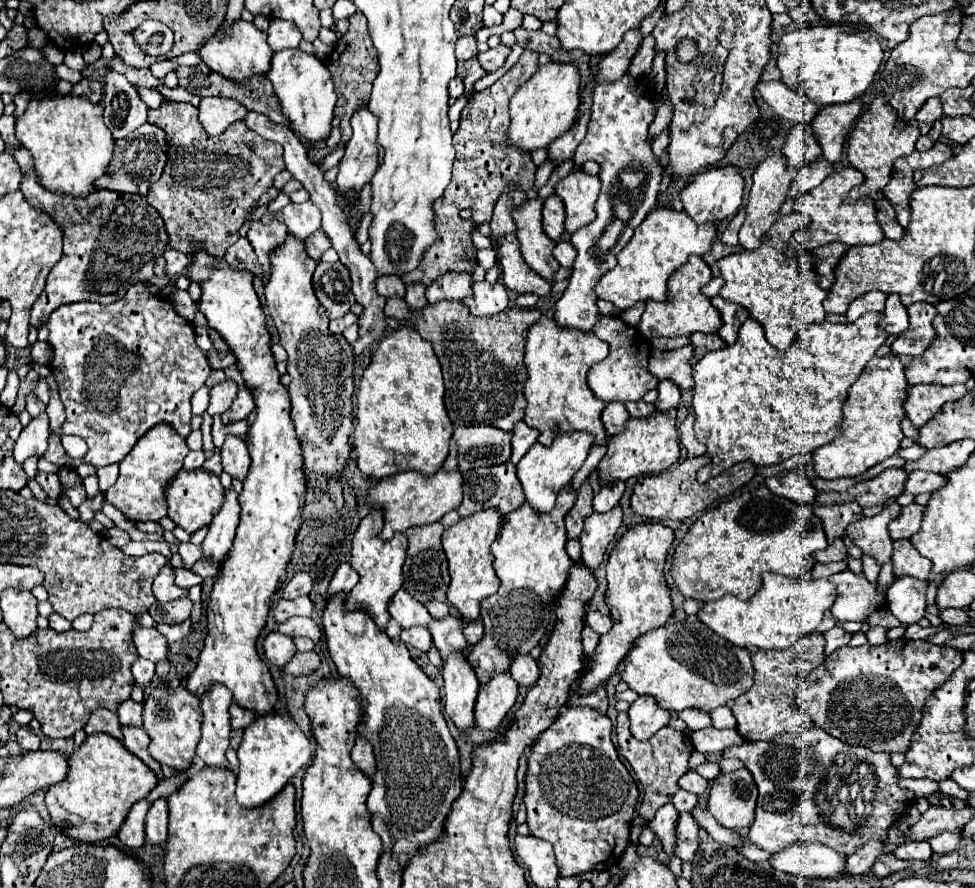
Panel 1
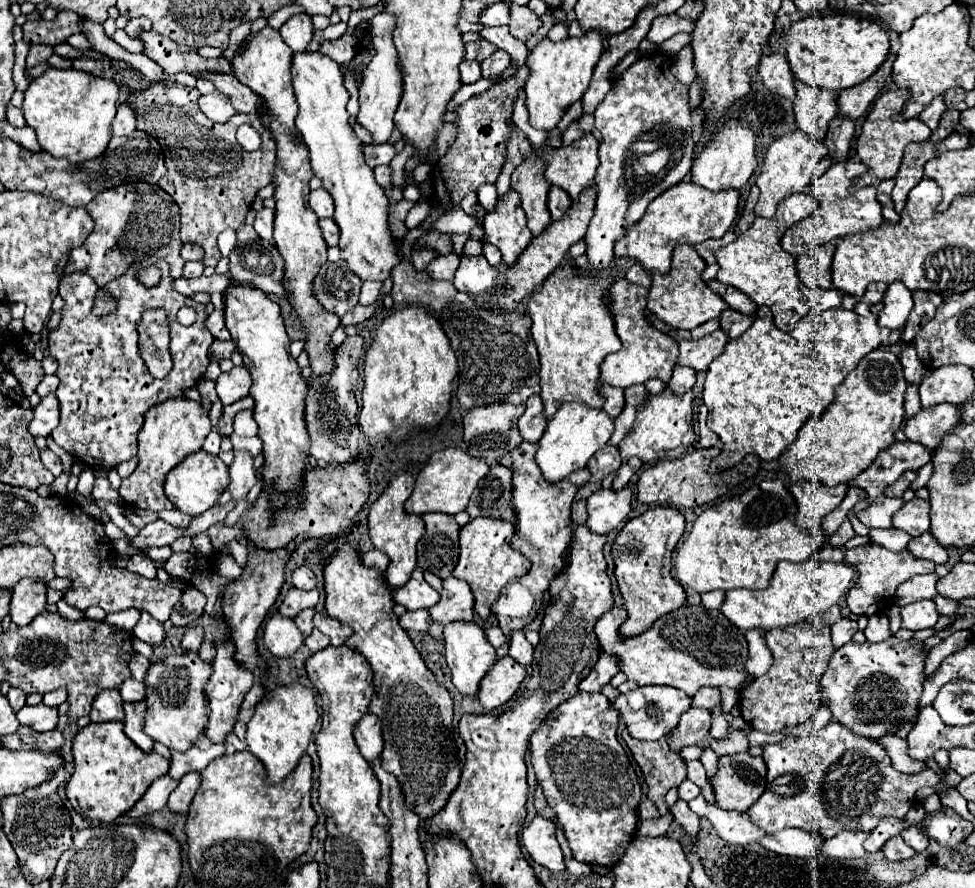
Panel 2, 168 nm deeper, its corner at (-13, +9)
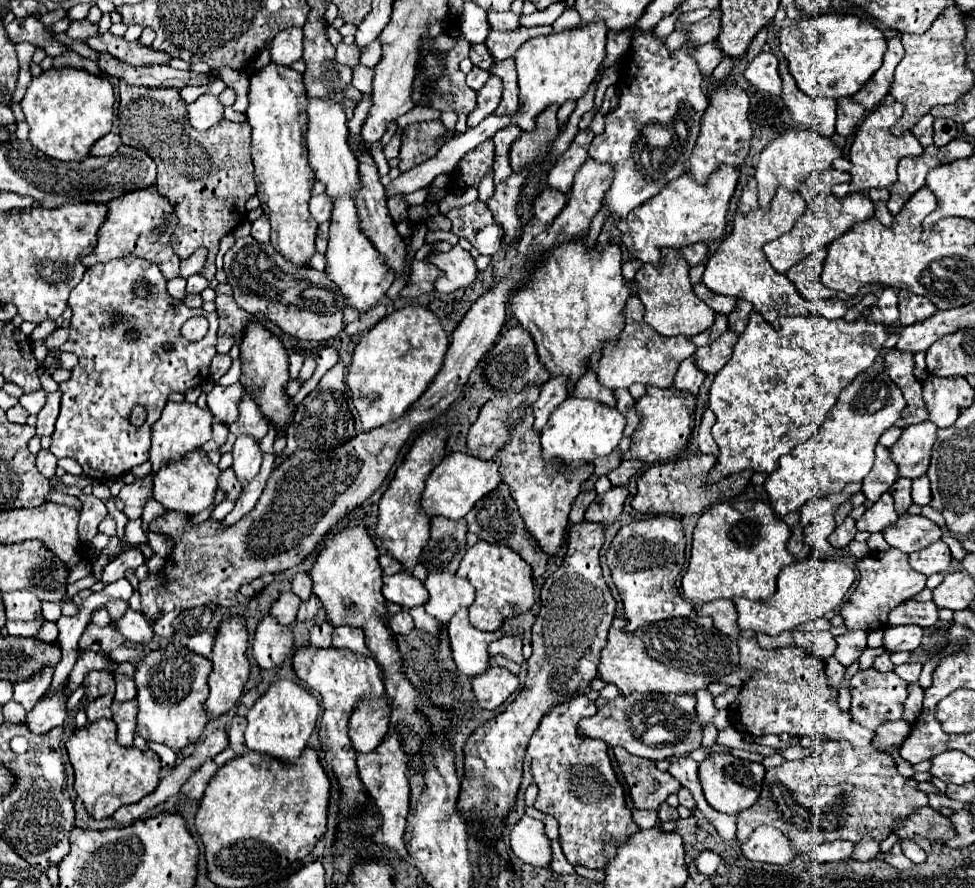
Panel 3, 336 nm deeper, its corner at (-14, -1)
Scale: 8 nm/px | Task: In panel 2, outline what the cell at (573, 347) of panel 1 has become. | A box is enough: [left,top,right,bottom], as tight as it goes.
[527,258,621,420]

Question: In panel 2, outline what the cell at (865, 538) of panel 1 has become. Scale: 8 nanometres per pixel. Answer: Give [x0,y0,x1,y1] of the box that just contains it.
[857,494,903,528]

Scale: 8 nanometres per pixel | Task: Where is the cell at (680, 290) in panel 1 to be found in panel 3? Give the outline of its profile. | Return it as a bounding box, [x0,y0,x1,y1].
[630,248,716,338]

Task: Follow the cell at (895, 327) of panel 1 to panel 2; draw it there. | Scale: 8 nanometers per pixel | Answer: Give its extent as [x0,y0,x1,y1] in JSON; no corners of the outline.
[879,282,913,330]

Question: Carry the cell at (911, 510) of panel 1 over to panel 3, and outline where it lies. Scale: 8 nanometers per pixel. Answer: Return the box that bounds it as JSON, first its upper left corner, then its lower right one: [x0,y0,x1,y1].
[882,514,942,554]

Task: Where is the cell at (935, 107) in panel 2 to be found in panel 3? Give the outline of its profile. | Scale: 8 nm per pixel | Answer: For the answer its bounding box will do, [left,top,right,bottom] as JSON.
[910,114,934,146]

